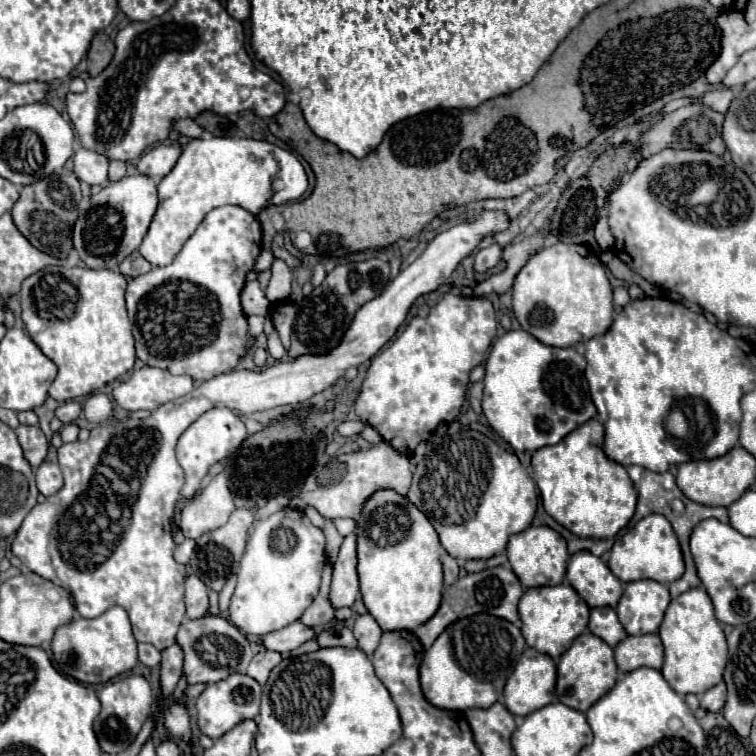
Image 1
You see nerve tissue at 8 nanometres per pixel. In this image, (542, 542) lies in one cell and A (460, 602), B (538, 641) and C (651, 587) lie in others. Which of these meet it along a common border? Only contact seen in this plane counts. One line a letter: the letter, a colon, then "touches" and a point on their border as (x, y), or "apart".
A: touches (516, 575)
B: touches (544, 585)
C: apart

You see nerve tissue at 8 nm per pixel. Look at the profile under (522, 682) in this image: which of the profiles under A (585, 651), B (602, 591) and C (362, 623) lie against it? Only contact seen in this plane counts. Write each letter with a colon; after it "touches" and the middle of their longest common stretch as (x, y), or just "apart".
A: touches (555, 681)
B: apart
C: apart

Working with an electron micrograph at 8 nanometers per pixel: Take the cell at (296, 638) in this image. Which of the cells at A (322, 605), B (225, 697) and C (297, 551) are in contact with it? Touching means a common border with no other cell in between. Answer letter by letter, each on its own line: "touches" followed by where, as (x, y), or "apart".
A: touches (306, 624)
B: apart
C: touches (279, 629)

